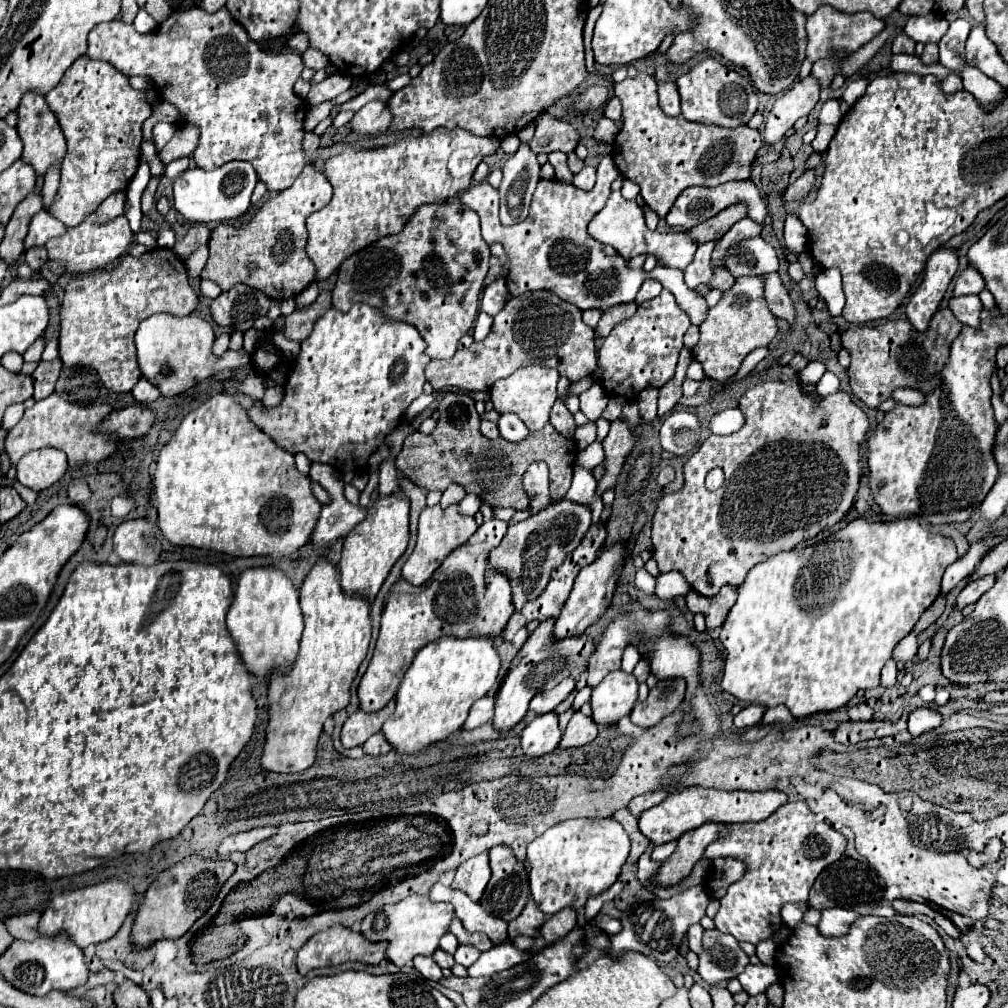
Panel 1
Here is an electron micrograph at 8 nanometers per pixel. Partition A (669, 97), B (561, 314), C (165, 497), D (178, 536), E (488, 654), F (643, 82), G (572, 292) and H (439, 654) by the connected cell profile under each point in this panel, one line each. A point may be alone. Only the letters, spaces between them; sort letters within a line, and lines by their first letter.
A
B
C D
E H
F
G

